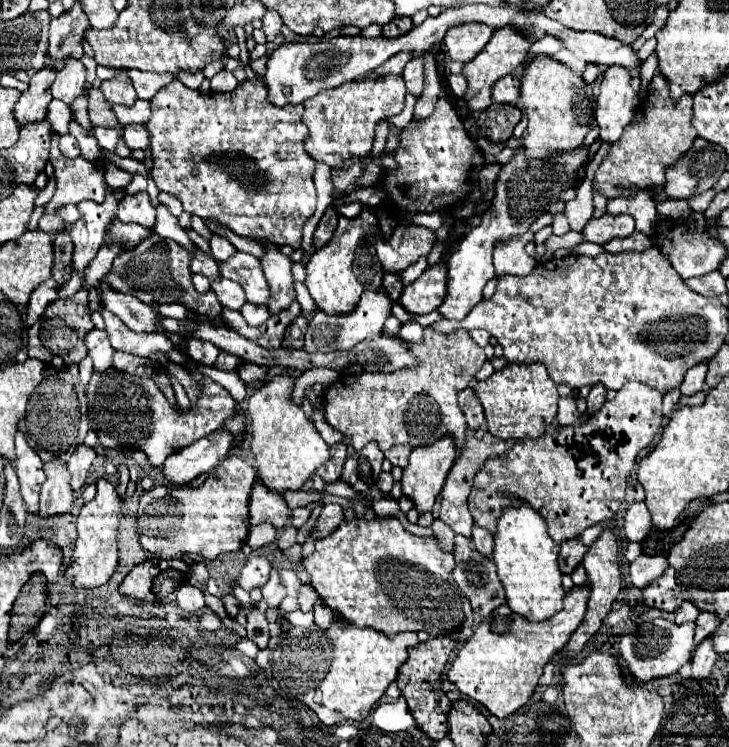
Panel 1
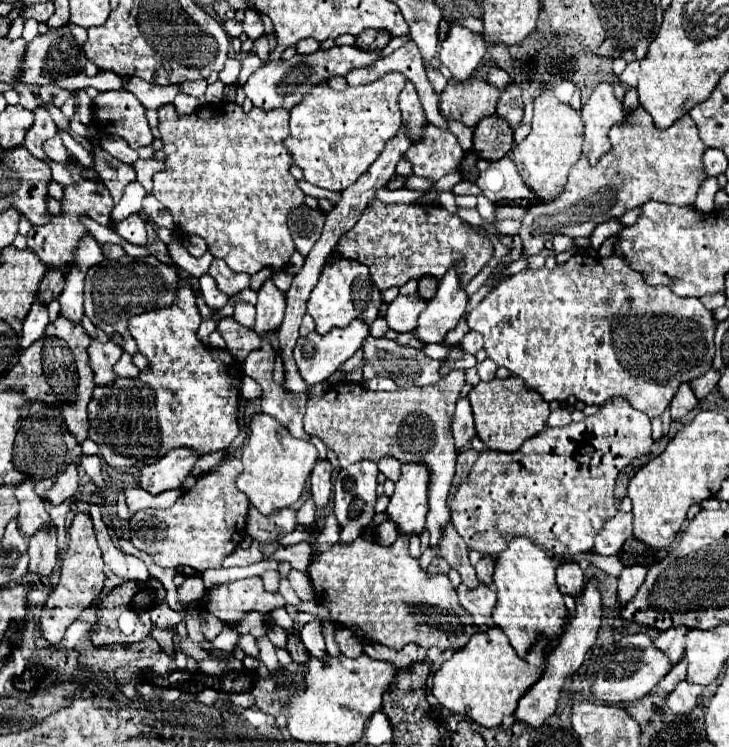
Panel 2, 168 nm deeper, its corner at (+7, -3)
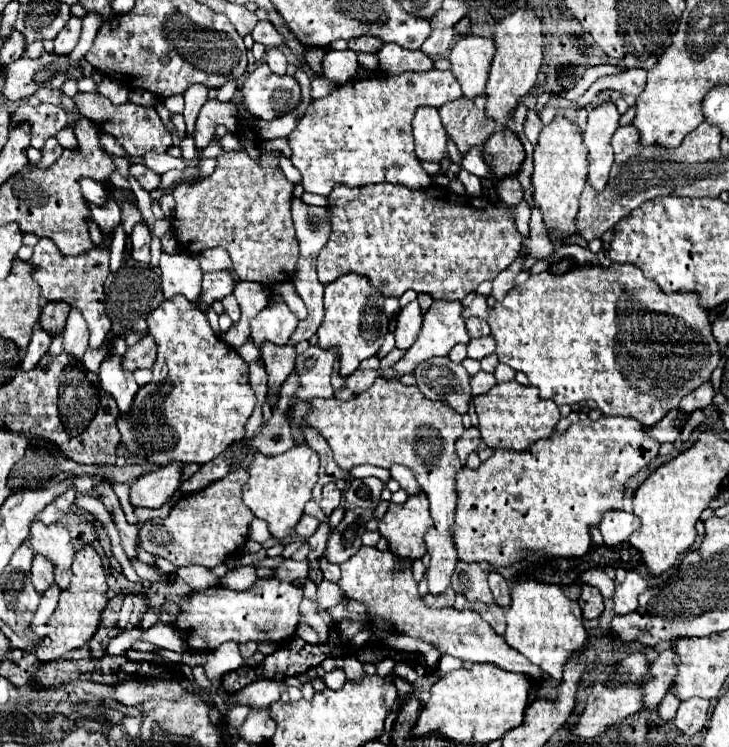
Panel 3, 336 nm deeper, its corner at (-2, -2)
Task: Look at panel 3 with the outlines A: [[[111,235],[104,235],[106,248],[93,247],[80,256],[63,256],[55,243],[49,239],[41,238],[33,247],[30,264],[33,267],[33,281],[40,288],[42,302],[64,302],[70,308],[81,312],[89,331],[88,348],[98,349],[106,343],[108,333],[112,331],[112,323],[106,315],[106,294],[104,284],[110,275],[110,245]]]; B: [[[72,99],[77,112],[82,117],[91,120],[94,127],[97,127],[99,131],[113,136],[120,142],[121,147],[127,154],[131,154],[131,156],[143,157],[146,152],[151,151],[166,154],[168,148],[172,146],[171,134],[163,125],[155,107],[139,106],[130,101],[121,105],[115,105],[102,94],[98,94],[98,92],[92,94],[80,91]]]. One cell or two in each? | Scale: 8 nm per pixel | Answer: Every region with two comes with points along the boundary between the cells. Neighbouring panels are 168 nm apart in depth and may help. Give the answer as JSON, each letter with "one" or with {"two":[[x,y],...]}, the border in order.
{"A":"one","B":"one"}

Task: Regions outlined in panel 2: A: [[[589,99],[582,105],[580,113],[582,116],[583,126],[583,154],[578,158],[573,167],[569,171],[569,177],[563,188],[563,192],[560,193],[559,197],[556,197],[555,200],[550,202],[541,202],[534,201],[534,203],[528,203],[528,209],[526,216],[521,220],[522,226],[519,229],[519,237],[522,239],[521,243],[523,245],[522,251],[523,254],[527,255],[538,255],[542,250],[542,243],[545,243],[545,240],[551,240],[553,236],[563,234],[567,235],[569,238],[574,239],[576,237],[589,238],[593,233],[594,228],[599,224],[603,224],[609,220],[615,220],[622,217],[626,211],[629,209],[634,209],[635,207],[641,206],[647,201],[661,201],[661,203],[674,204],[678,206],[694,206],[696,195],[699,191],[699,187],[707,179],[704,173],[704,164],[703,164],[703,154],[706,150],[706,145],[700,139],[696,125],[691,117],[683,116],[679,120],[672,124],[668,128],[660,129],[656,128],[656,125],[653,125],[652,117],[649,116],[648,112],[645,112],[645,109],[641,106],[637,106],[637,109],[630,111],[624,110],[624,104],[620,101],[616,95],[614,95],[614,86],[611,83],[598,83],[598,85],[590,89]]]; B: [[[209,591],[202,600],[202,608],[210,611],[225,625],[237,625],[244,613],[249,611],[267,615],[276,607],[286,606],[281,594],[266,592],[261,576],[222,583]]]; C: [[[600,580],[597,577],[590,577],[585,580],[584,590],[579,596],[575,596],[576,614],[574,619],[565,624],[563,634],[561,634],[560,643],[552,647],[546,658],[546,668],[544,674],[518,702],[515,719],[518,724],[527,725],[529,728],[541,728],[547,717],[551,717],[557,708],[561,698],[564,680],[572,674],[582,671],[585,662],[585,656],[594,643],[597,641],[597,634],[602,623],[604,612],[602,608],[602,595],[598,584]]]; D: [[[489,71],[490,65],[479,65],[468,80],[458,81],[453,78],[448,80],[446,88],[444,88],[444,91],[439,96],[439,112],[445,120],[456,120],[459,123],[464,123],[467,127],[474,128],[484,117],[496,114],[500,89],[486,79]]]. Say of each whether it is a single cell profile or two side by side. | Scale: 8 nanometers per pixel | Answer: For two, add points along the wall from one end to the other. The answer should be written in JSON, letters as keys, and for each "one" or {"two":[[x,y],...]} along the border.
{"A":{"two":[[627,113],[621,121],[609,130],[610,147],[594,164],[590,163],[583,153]]},"B":"one","C":"one","D":"one"}

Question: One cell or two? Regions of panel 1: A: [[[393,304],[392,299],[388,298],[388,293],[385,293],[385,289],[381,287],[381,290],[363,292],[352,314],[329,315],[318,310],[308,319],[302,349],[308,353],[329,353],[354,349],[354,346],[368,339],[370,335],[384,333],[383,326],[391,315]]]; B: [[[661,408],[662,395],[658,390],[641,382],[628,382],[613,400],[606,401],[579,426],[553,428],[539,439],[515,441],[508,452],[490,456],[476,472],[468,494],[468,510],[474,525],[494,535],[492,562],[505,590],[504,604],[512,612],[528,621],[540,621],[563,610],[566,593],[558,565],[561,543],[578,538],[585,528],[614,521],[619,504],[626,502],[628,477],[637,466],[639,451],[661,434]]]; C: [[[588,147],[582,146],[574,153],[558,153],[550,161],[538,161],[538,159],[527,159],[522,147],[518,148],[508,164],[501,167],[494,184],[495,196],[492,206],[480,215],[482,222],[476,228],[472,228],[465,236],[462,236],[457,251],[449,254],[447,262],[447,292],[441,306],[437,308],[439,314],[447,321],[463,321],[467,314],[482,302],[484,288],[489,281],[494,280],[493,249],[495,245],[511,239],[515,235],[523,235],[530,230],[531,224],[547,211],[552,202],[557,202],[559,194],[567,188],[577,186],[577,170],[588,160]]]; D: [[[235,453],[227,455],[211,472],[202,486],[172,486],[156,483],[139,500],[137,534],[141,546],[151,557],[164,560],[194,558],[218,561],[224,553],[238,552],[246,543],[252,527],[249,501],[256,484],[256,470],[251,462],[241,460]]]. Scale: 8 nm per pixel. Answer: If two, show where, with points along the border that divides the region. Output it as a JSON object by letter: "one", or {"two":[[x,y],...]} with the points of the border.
{"A":"one","B":{"two":[[494,535],[502,512],[524,501],[542,517],[546,533],[559,546]]},"C":"one","D":"one"}

